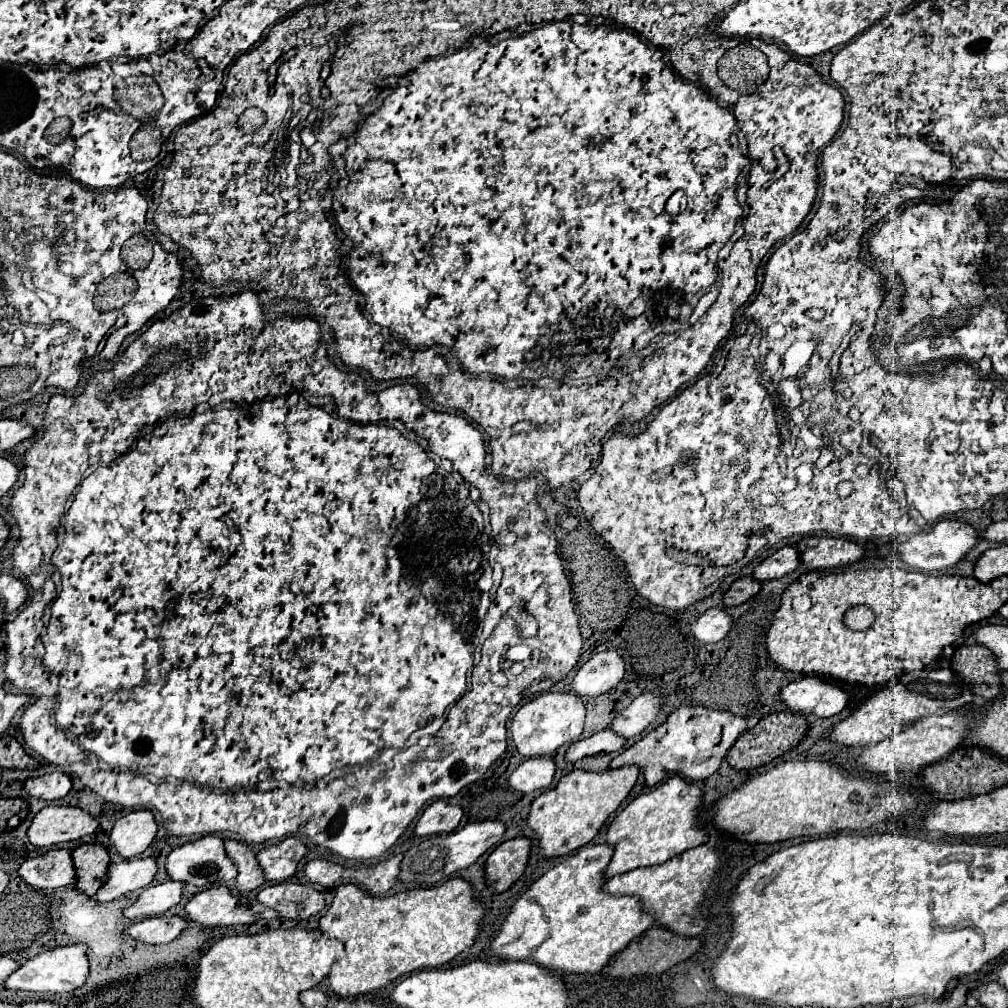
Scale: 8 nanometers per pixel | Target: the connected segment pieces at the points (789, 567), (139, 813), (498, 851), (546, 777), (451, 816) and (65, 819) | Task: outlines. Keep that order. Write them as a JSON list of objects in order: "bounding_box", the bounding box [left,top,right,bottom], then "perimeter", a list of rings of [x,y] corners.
[{"bounding_box":[753,546,799,580],"perimeter":[[[785,546],[777,550],[773,556],[769,556],[765,562],[757,566],[753,576],[757,580],[773,580],[773,578],[783,578],[785,574],[791,574],[799,566],[799,552],[795,546]]]},{"bounding_box":[111,810,157,858],"perimeter":[[[133,810],[115,822],[111,830],[111,844],[123,858],[143,854],[157,834],[157,822],[151,810]]]},{"bounding_box":[485,838,531,894],"perimeter":[[[513,838],[497,846],[485,864],[487,884],[493,886],[497,894],[507,892],[525,872],[529,852],[531,852],[529,838]]]},{"bounding_box":[509,756,555,792],"perimeter":[[[547,756],[525,760],[509,778],[509,784],[513,790],[519,792],[533,792],[533,790],[545,790],[551,786],[555,776],[555,762]]]},{"bounding_box":[415,800,463,836],"perimeter":[[[437,800],[425,808],[421,814],[415,834],[417,836],[433,836],[433,834],[445,834],[453,832],[463,818],[463,810],[457,804],[449,804],[443,800]]]},{"bounding_box":[27,806,99,848],"perimeter":[[[47,806],[33,818],[27,836],[33,846],[41,848],[91,836],[97,826],[99,822],[81,808]]]}]

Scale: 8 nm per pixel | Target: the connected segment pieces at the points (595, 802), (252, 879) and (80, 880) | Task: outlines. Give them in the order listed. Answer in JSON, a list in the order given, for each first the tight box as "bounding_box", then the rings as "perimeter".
[{"bounding_box":[527,766,641,858],"perimeter":[[[621,766],[617,770],[605,772],[585,772],[573,770],[559,780],[553,790],[547,790],[531,804],[531,814],[527,824],[537,832],[541,854],[547,858],[567,856],[577,848],[591,842],[605,820],[621,806],[621,802],[633,790],[641,770],[639,766]]]},{"bounding_box":[225,840,267,892],"perimeter":[[[225,840],[225,848],[227,848],[229,858],[235,862],[235,866],[239,870],[239,876],[237,876],[239,892],[257,890],[259,886],[263,886],[267,882],[261,866],[257,862],[255,852],[247,844],[237,842],[237,840]]]},{"bounding_box":[73,844,109,896],"perimeter":[[[83,844],[73,850],[73,862],[77,864],[77,888],[87,896],[95,896],[107,882],[109,850],[103,844]]]}]

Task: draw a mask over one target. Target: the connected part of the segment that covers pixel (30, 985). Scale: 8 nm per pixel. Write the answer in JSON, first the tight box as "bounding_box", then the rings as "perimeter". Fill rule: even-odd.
{"bounding_box":[5,944,89,992],"perimeter":[[[73,944],[63,946],[55,950],[47,950],[43,954],[37,954],[33,960],[25,962],[17,972],[13,972],[5,988],[9,990],[29,990],[29,992],[73,992],[85,984],[89,976],[89,960],[87,960],[87,946],[85,944]]]}

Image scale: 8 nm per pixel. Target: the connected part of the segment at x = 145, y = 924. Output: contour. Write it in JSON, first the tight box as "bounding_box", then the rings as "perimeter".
{"bounding_box":[125,916,187,944],"perimeter":[[[153,916],[125,930],[127,936],[145,944],[167,944],[187,928],[185,916]]]}

